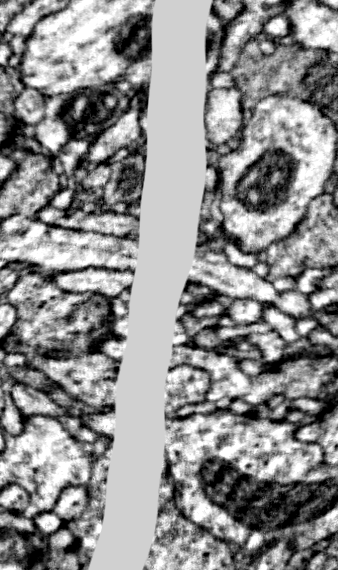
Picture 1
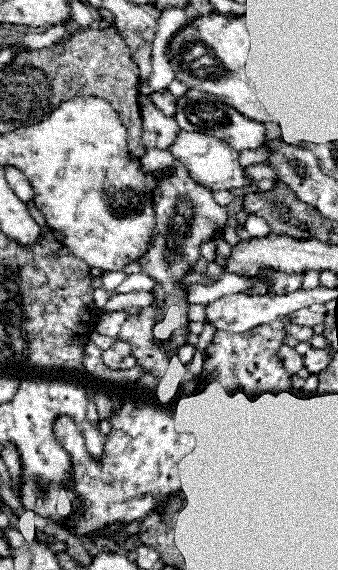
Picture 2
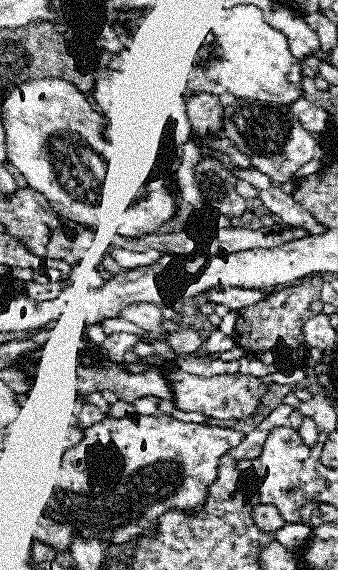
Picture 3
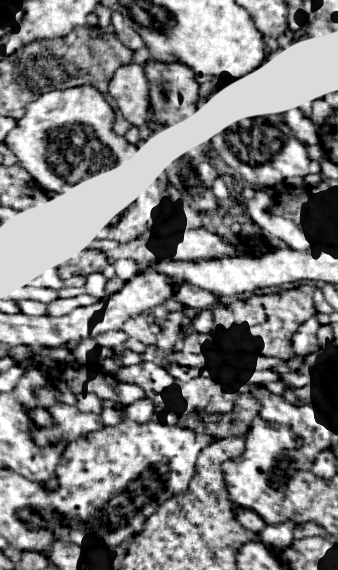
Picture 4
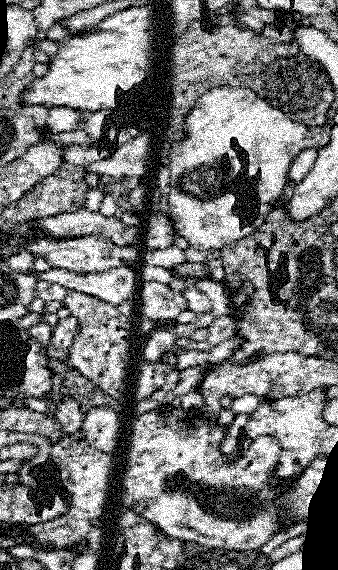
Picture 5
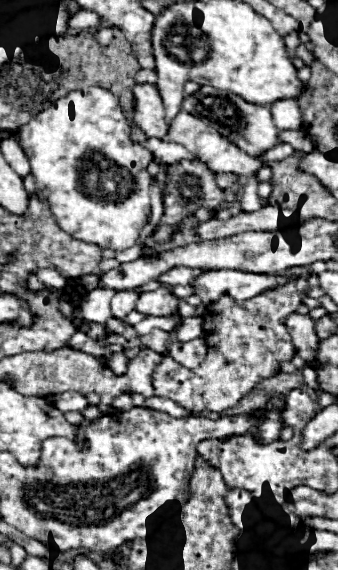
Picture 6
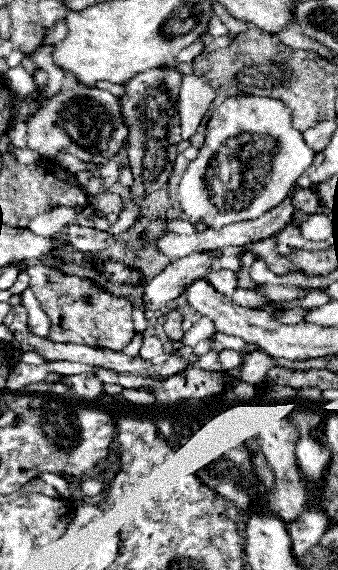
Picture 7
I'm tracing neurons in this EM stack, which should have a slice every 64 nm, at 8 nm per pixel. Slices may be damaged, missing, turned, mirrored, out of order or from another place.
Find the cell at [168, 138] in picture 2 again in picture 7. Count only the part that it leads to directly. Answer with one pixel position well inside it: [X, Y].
[195, 96]

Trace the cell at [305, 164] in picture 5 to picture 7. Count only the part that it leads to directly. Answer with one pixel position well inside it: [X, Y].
[318, 137]

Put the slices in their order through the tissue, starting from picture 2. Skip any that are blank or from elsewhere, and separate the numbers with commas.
2, 5, 6, 1, 3, 4, 7

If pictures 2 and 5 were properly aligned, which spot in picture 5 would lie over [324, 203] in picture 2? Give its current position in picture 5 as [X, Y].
[23, 185]

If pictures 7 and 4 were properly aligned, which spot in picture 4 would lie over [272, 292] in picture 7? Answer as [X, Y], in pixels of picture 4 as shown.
[67, 295]

